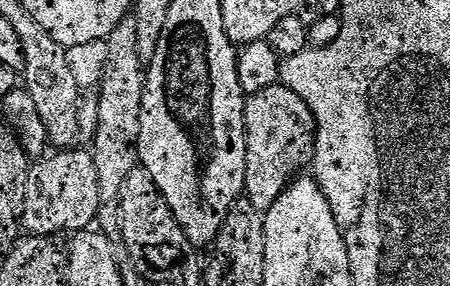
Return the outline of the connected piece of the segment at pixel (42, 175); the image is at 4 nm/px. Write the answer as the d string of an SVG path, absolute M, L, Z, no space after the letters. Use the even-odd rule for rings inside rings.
M90 150L74 151L59 151L54 154L58 156L39 159L27 167L20 217L23 233L54 238L59 235L57 232L73 234L89 229L97 221L98 210L102 207L102 195L94 153Z

